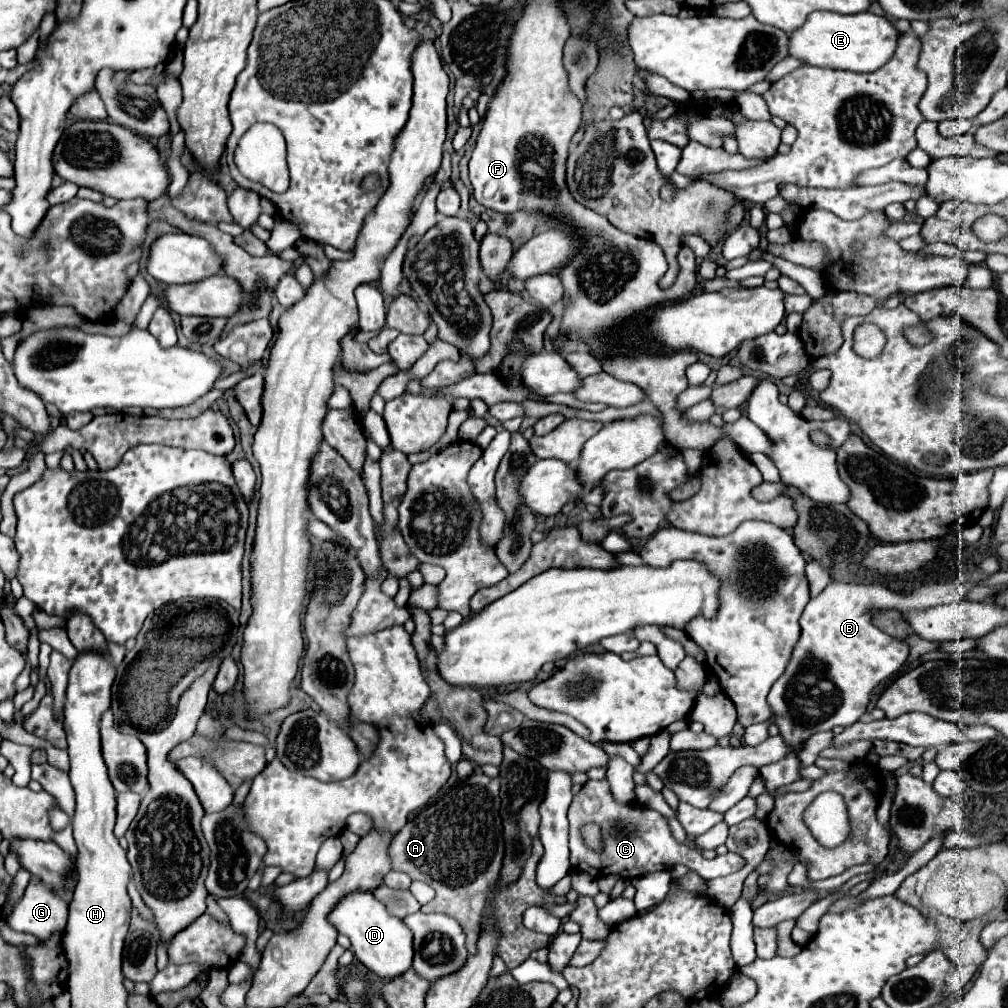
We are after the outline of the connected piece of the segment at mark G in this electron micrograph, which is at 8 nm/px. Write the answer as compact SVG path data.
M32 878L22 900L10 914L10 928L48 938L54 930L66 926L66 902L46 888L38 878Z

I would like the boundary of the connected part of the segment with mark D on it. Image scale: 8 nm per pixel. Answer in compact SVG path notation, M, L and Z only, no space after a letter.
M354 890L340 898L340 902L330 912L330 922L352 942L352 952L356 958L372 972L382 978L396 978L412 966L412 938L410 928L396 916L392 916L386 906L372 896L368 890Z

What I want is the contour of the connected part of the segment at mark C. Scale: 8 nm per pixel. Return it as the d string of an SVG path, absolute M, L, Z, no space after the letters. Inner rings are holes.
M606 778L588 780L582 786L578 796L574 796L572 800L572 806L568 810L568 820L570 820L570 864L572 868L578 868L580 872L590 874L592 878L600 878L608 874L620 874L622 878L638 878L642 874L670 870L676 864L684 864L690 870L694 870L698 876L702 876L704 880L710 880L710 878L738 872L746 864L740 854L726 852L724 856L716 856L708 860L700 852L694 852L690 846L678 842L672 836L668 820L660 812L648 806L640 806L638 802L622 804L614 800ZM590 822L602 828L602 850L600 852L588 848L582 840L580 828Z

